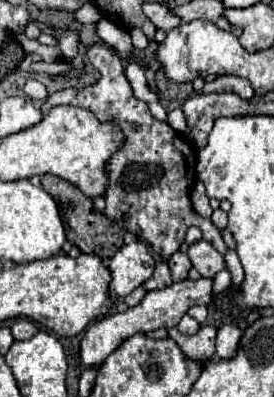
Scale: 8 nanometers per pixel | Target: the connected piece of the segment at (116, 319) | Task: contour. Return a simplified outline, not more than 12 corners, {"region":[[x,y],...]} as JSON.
{"region":[[182,280],[122,314],[96,320],[80,342],[84,368],[100,368],[138,332],[178,326],[212,302],[212,280]]}

